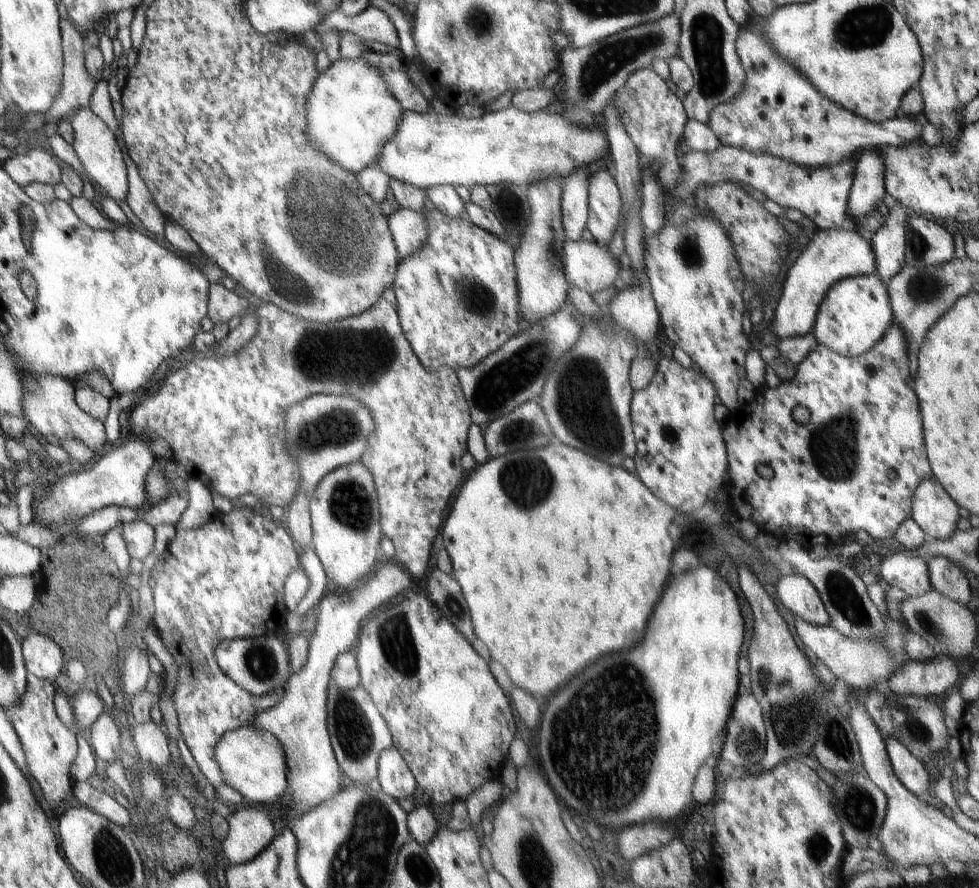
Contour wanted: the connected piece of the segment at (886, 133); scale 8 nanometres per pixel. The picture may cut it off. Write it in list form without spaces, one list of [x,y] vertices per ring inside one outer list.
[[[754,16],[752,24],[740,29],[736,39],[735,47],[747,76],[743,91],[737,97],[732,97],[732,100],[711,110],[708,126],[722,145],[755,153],[778,155],[798,166],[823,167],[836,164],[845,158],[852,159],[854,152],[861,154],[882,145],[900,146],[922,138],[921,130],[928,121],[924,114],[916,116],[914,120],[898,116],[881,123],[873,123],[822,96],[803,74],[772,50],[767,39],[763,38],[761,28],[764,21]]]

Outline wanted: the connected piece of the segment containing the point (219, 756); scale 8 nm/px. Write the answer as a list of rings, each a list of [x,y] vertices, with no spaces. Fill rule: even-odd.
[[[246,725],[236,730],[228,731],[220,737],[215,748],[215,757],[219,762],[220,770],[227,784],[236,790],[236,792],[239,792],[246,800],[249,800],[252,806],[261,807],[272,804],[272,802],[276,802],[278,798],[284,796],[289,790],[284,751],[278,739],[268,731],[259,729],[254,725]]]

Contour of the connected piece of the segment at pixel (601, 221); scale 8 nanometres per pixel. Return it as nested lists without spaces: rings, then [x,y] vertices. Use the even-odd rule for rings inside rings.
[[[600,170],[588,178],[588,220],[587,228],[590,230],[596,243],[606,246],[614,236],[622,213],[621,194],[618,185],[610,173]]]

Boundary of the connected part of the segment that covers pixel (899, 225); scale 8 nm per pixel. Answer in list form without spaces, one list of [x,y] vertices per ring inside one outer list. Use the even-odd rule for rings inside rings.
[[[902,205],[895,206],[885,217],[882,228],[868,235],[867,241],[871,246],[875,262],[874,275],[878,275],[885,285],[903,269],[906,263],[905,224],[910,213],[910,210]]]

